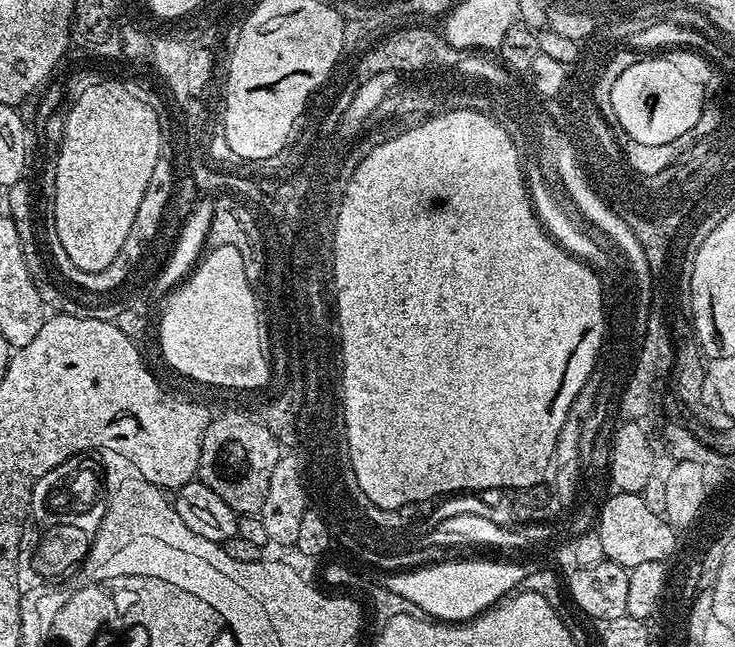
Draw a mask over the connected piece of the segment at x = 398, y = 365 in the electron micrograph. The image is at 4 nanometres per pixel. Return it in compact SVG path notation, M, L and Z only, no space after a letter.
M456 113L446 116L444 119L432 121L432 124L424 125L420 131L409 132L408 136L402 136L399 140L385 144L383 148L371 147L364 152L366 163L356 173L356 180L352 180L348 187L347 197L343 202L343 209L339 214L338 231L336 232L336 273L333 274L331 287L334 289L334 324L338 329L338 341L340 345L341 362L343 364L343 409L345 422L345 438L348 441L349 460L354 472L360 477L364 491L376 500L377 504L395 505L404 501L416 500L417 497L428 496L429 493L440 494L440 488L460 488L464 484L528 484L537 480L549 452L556 438L556 431L560 427L560 421L564 418L564 411L568 407L568 401L572 399L573 392L580 387L585 373L588 373L589 364L592 363L593 353L600 342L601 311L600 292L605 288L597 269L589 263L585 263L572 255L559 242L549 235L549 231L540 224L539 218L532 207L532 199L529 196L529 185L526 183L526 172L522 167L520 152L516 148L516 142L505 128L497 128L489 123L483 116L475 116L472 113Z

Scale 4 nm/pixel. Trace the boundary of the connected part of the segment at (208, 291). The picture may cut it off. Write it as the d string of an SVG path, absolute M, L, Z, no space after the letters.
M223 245L220 248L213 248L209 251L208 257L205 255L191 269L190 275L167 297L168 305L164 308L164 313L160 316L160 352L164 355L164 360L176 372L181 372L184 376L189 376L192 380L197 380L201 386L215 382L215 384L248 384L251 388L263 389L269 380L270 359L266 351L266 332L262 327L262 308L257 303L256 295L252 292L251 284L247 281L247 274L239 272L238 258L230 254L229 246Z

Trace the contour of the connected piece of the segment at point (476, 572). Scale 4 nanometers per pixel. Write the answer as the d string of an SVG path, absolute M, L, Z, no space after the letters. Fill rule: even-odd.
M486 558L480 564L466 564L463 559L447 560L408 571L399 571L398 577L390 575L388 590L420 606L422 612L444 622L466 622L499 603L515 591L519 584L535 572L535 565L514 562L494 562Z

